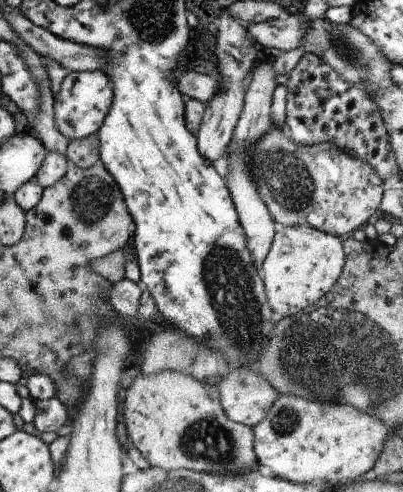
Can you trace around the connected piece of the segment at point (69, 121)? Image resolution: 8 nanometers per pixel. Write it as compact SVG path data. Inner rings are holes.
M100 70L72 71L66 74L52 100L56 130L68 141L95 134L100 128L106 112L110 109L112 98L112 86L104 72Z

